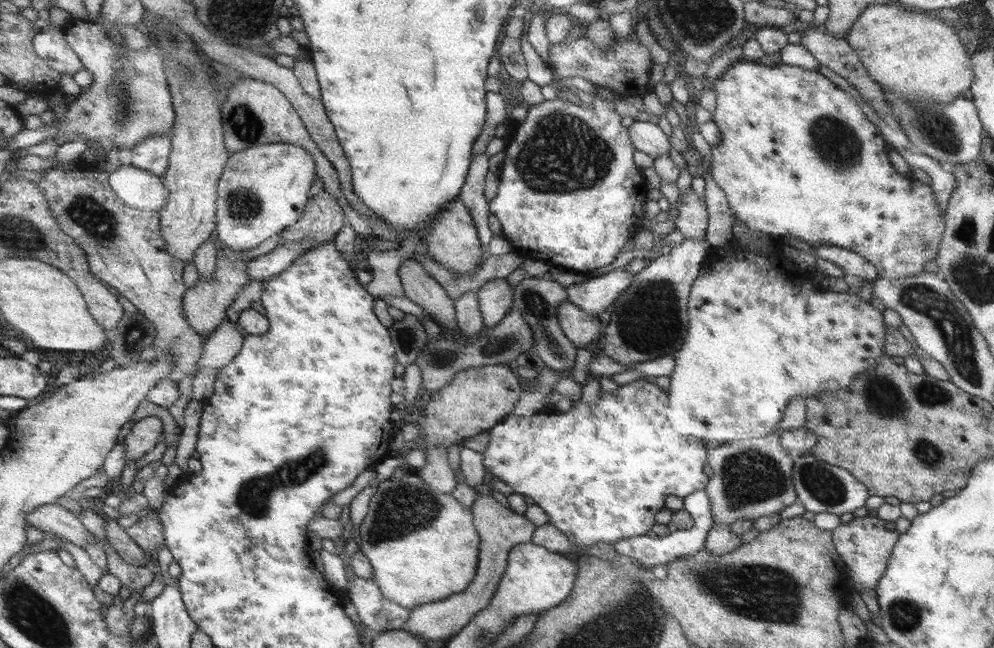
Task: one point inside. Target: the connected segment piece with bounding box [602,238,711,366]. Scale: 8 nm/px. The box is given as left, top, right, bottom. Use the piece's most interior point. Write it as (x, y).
(650, 318)

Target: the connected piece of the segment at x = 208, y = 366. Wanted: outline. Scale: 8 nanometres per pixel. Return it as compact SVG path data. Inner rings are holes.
M230 320L213 329L202 346L202 354L197 362L197 370L219 370L229 364L239 353L244 341L237 329L237 324Z

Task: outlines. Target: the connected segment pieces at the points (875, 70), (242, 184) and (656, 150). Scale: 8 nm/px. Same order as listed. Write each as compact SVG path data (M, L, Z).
M884 3L884 4L871 4L866 7L866 10L862 12L861 16L857 18L849 32L844 38L851 47L854 47L854 51L859 55L863 66L866 67L866 71L870 74L870 77L874 79L877 85L881 88L889 89L893 94L906 99L927 99L931 101L948 103L954 100L955 97L959 96L963 90L967 90L969 86L973 84L974 71L972 64L969 64L969 56L963 48L963 44L959 42L955 30L951 26L947 26L945 21L934 17L933 14L929 12L923 13L921 10L908 9L907 7L901 6L897 3Z
M267 143L231 153L231 162L218 182L215 243L221 249L243 252L294 225L309 202L317 167L310 151L287 143Z
M635 120L627 127L627 134L639 152L648 154L652 159L668 155L670 143L656 122Z

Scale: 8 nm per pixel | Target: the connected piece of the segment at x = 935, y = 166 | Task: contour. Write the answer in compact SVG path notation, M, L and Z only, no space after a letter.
M897 148L895 151L901 155L910 168L919 168L929 175L931 193L935 197L939 214L944 214L951 190L955 187L952 172L925 154L914 153L903 148Z

